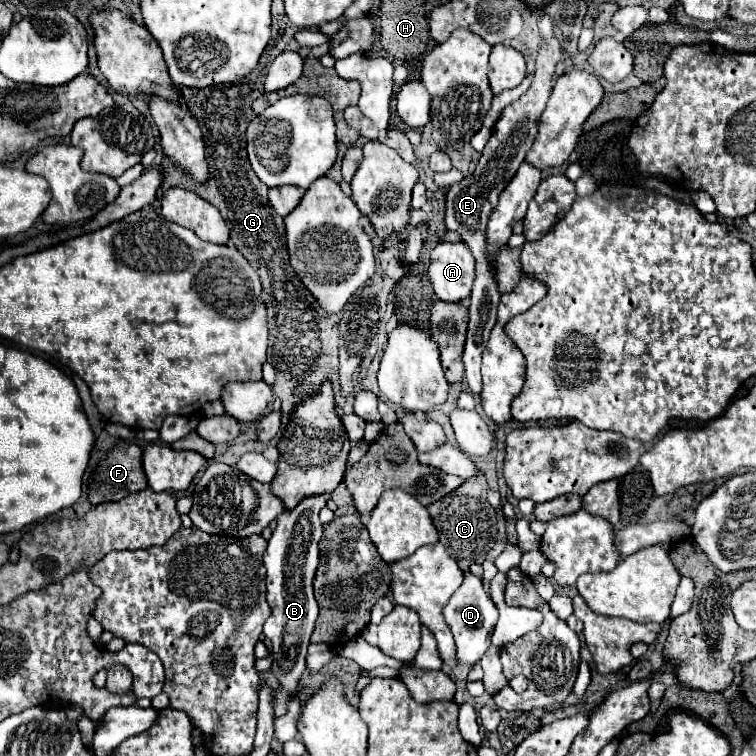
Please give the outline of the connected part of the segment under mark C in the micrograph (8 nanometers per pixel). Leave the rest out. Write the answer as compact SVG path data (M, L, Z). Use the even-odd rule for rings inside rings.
M479 475L477 479L465 481L455 493L449 493L441 503L431 503L429 507L433 525L439 531L439 539L447 545L447 551L451 557L455 557L457 565L467 571L471 563L483 563L491 547L495 545L497 535L497 521L495 511L487 503L487 481L485 475Z

